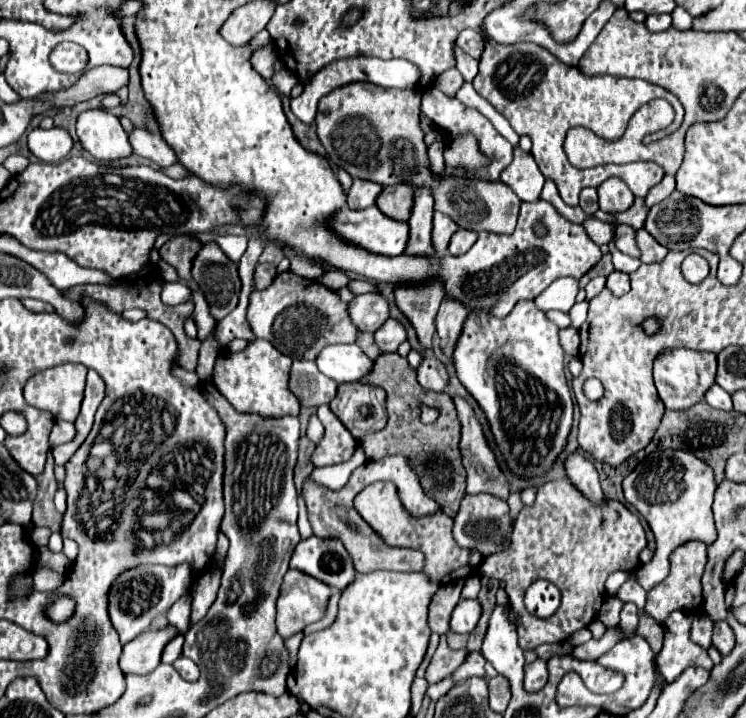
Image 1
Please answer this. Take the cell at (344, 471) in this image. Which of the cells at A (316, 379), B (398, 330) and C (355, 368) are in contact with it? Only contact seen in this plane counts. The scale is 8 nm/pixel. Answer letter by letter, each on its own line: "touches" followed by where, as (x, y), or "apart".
A: apart
B: apart
C: apart

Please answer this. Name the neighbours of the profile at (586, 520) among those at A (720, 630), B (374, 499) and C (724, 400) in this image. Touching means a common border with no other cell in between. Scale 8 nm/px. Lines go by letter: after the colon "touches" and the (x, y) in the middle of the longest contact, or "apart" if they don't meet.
A: apart
B: touches (479, 564)
C: apart

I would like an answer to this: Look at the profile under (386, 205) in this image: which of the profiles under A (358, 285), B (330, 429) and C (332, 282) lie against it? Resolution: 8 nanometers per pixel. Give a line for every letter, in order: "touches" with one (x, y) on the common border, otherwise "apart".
A: apart
B: apart
C: apart

